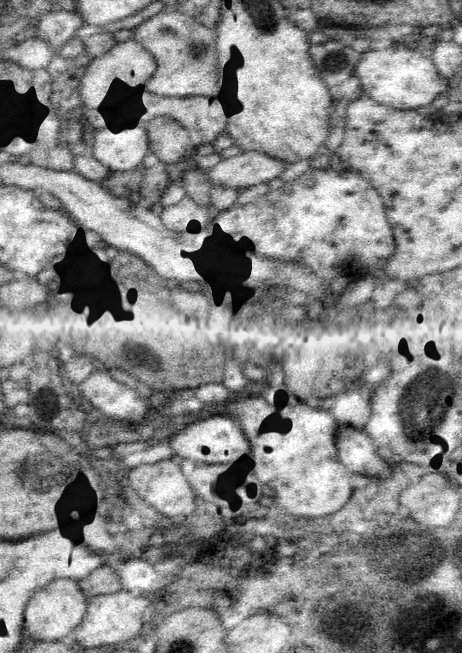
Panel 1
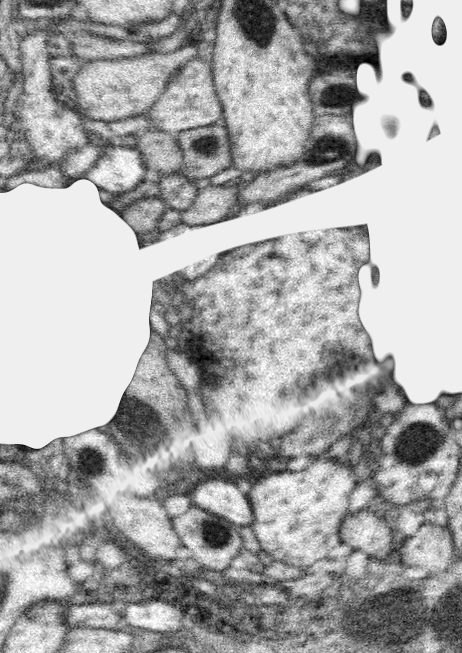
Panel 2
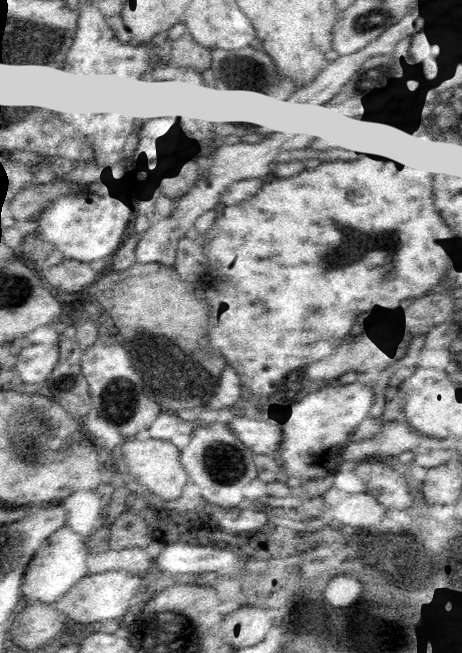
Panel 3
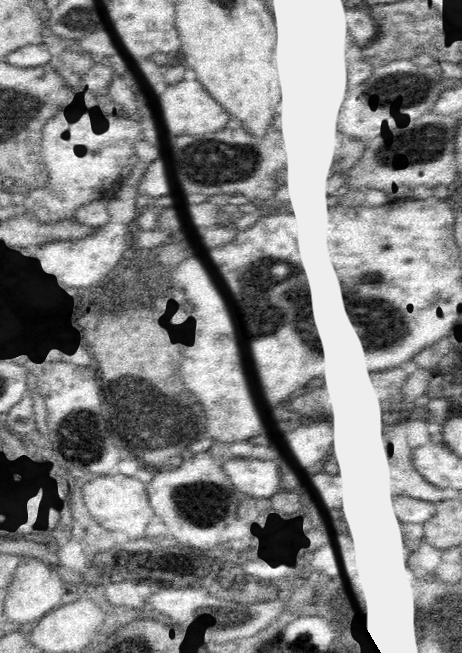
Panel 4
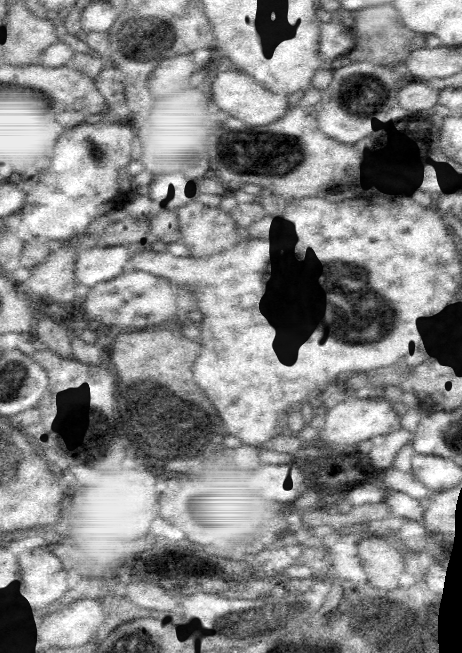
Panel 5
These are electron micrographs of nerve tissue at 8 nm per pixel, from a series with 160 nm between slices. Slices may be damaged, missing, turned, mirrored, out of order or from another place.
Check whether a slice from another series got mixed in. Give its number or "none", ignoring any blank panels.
none

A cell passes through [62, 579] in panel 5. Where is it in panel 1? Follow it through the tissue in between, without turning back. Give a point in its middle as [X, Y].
[53, 612]

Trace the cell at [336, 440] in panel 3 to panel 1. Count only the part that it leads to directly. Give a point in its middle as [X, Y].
[291, 448]

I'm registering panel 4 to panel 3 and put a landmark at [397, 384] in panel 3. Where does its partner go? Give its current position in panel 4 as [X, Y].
[388, 436]

